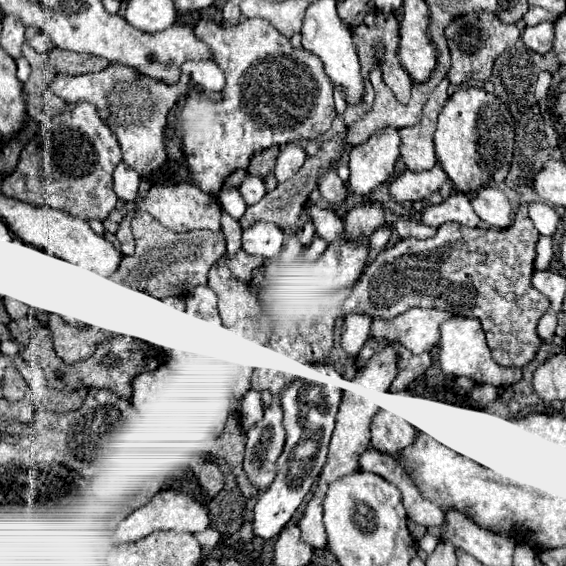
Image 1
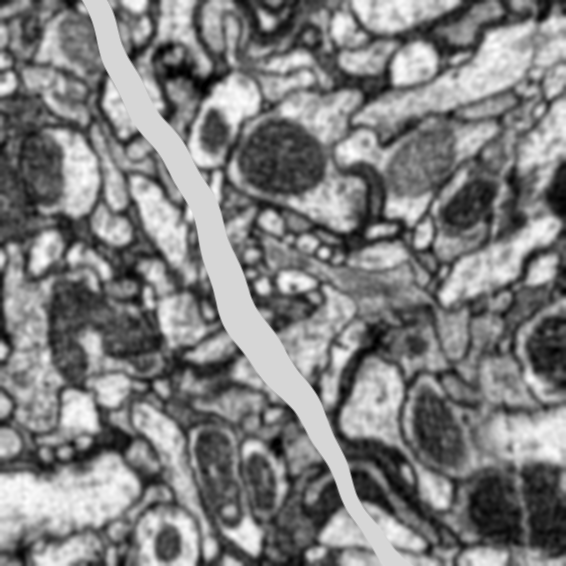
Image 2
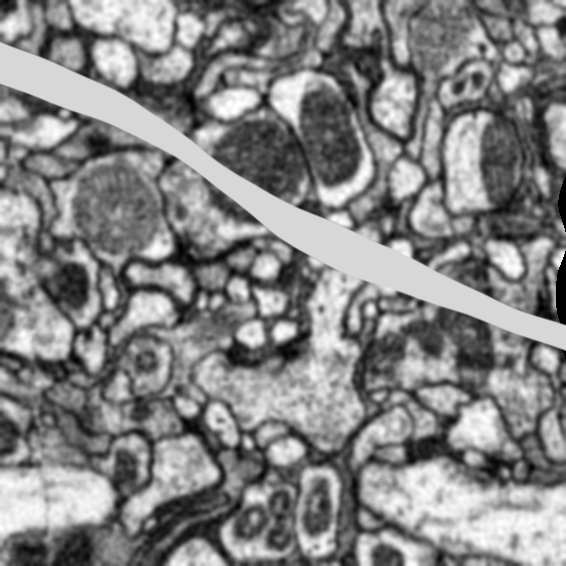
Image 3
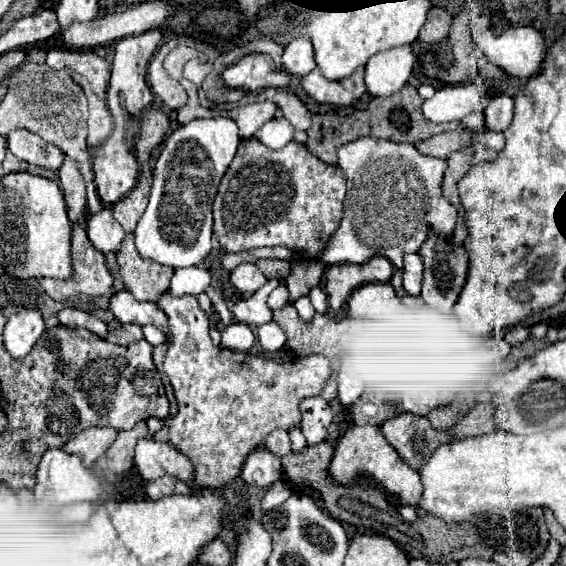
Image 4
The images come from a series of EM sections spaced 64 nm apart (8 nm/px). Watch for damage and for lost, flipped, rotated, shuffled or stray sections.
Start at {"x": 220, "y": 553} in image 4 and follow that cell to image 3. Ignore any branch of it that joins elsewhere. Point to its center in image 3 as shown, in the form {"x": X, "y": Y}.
{"x": 364, "y": 519}

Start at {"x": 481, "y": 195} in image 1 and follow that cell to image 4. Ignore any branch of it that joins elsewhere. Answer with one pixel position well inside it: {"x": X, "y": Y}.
{"x": 25, "y": 328}

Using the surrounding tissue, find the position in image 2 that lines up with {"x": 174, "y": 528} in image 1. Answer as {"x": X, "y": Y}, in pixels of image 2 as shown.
{"x": 353, "y": 545}

